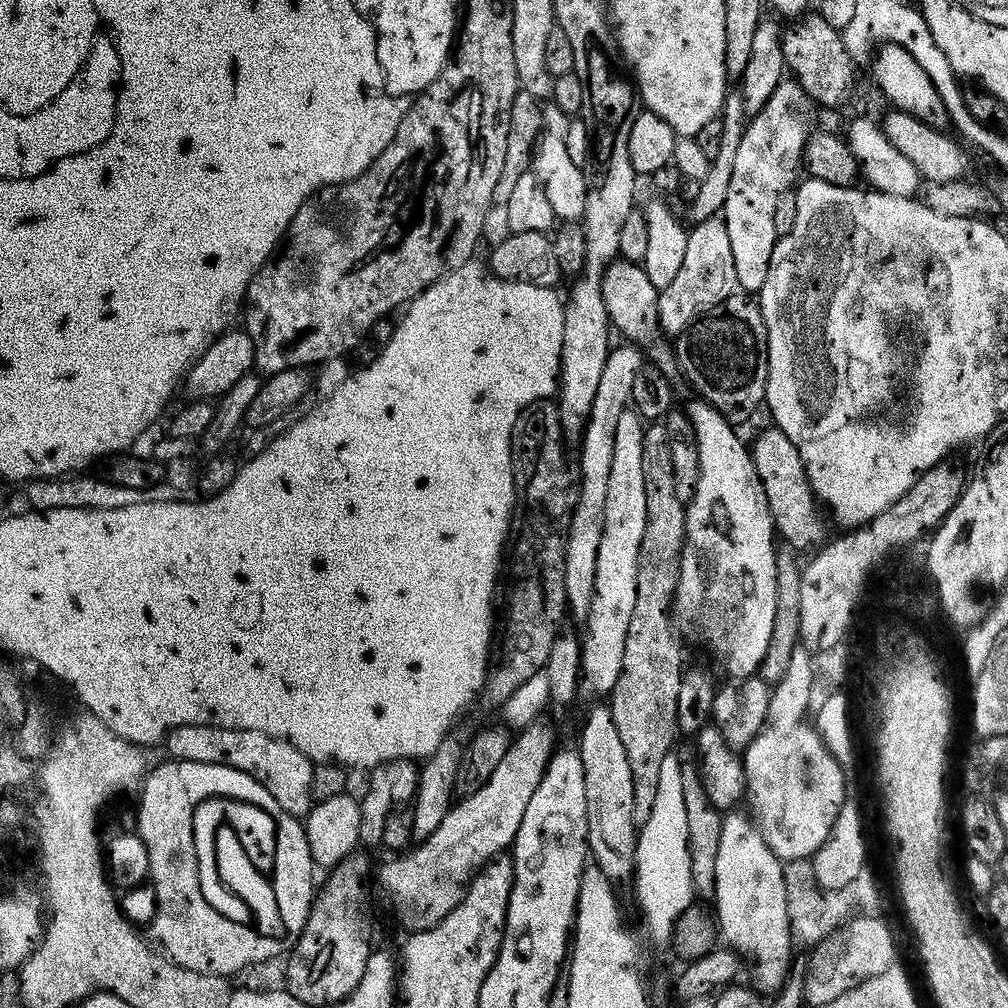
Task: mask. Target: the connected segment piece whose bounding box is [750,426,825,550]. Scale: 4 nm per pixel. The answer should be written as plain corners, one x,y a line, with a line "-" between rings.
767,427
757,434
756,441
751,441
750,451
752,464
756,467
756,477
760,480
760,489
764,491
764,500
768,503
775,531
789,549
812,547
815,549
825,539
824,520
816,509
818,500
808,484
804,463
794,442
790,442
790,438
786,438
786,434
780,428

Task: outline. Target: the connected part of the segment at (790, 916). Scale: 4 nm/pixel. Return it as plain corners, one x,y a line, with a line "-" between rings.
792,859
783,863
783,881
786,885
787,920
795,949
808,950
815,947
834,930
848,924
856,915
883,917
880,894
867,865
858,870
857,877
846,886
822,889
816,883
811,859

